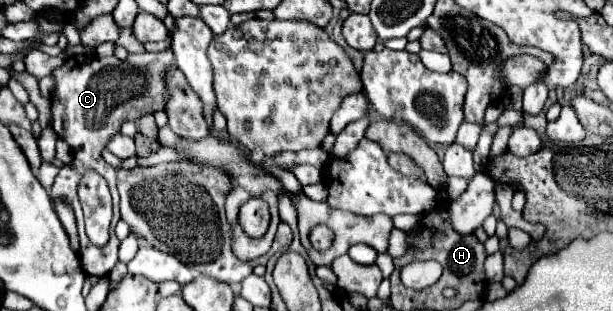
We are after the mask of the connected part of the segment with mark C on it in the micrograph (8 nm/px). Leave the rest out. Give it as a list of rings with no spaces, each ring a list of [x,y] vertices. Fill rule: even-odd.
[[[171,49],[159,51],[159,53],[129,53],[125,61],[109,55],[109,57],[99,57],[99,55],[73,55],[65,61],[63,67],[53,71],[55,77],[55,91],[53,91],[53,101],[51,101],[51,111],[53,111],[53,127],[57,129],[59,137],[65,139],[71,145],[73,151],[73,163],[65,165],[59,169],[59,175],[55,177],[55,183],[51,187],[49,197],[51,199],[63,199],[73,211],[77,227],[79,227],[79,237],[81,237],[81,267],[85,269],[87,275],[97,275],[103,277],[107,275],[115,263],[117,263],[117,249],[119,249],[119,239],[115,235],[115,225],[119,221],[119,193],[117,193],[117,169],[107,165],[105,159],[101,157],[101,151],[105,143],[119,131],[119,127],[125,121],[137,121],[141,115],[147,113],[157,113],[163,111],[167,101],[169,101],[169,91],[167,85],[163,83],[167,79],[167,69],[175,67],[175,57]],[[87,171],[97,171],[109,185],[111,195],[113,195],[113,221],[111,221],[111,239],[103,247],[95,247],[87,233],[85,233],[84,214],[79,197],[77,197],[77,185],[83,173]]]

